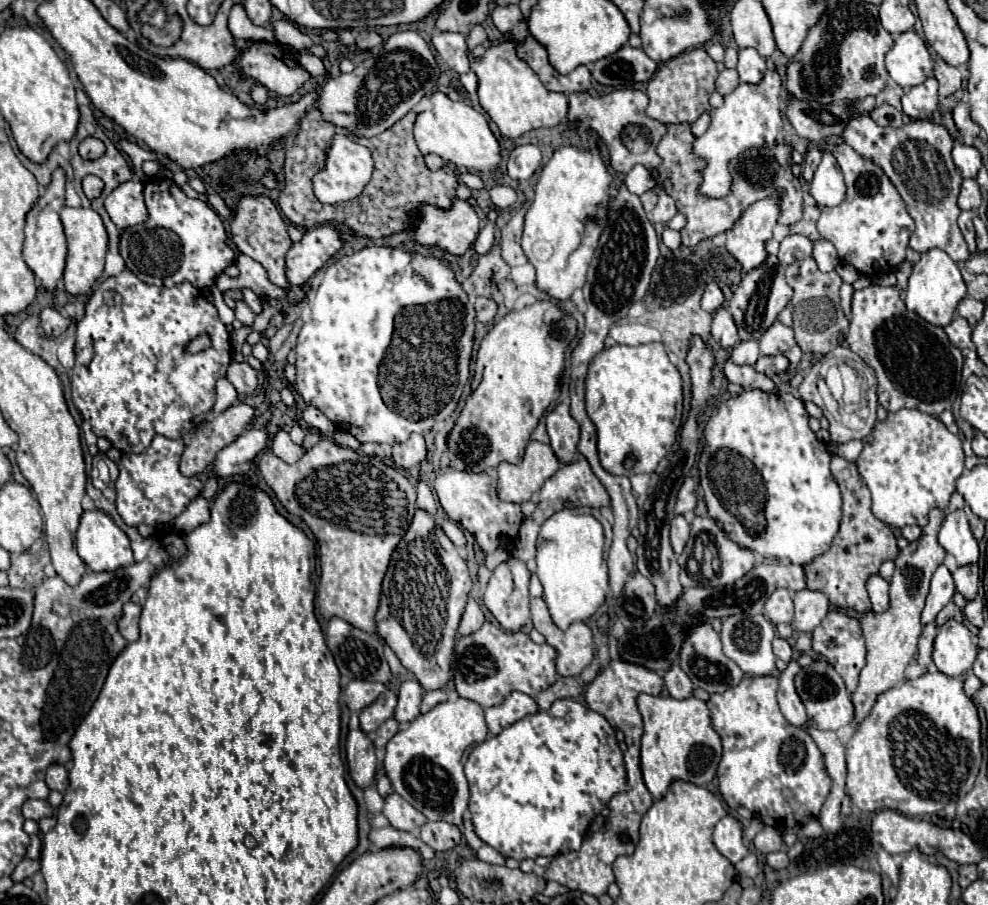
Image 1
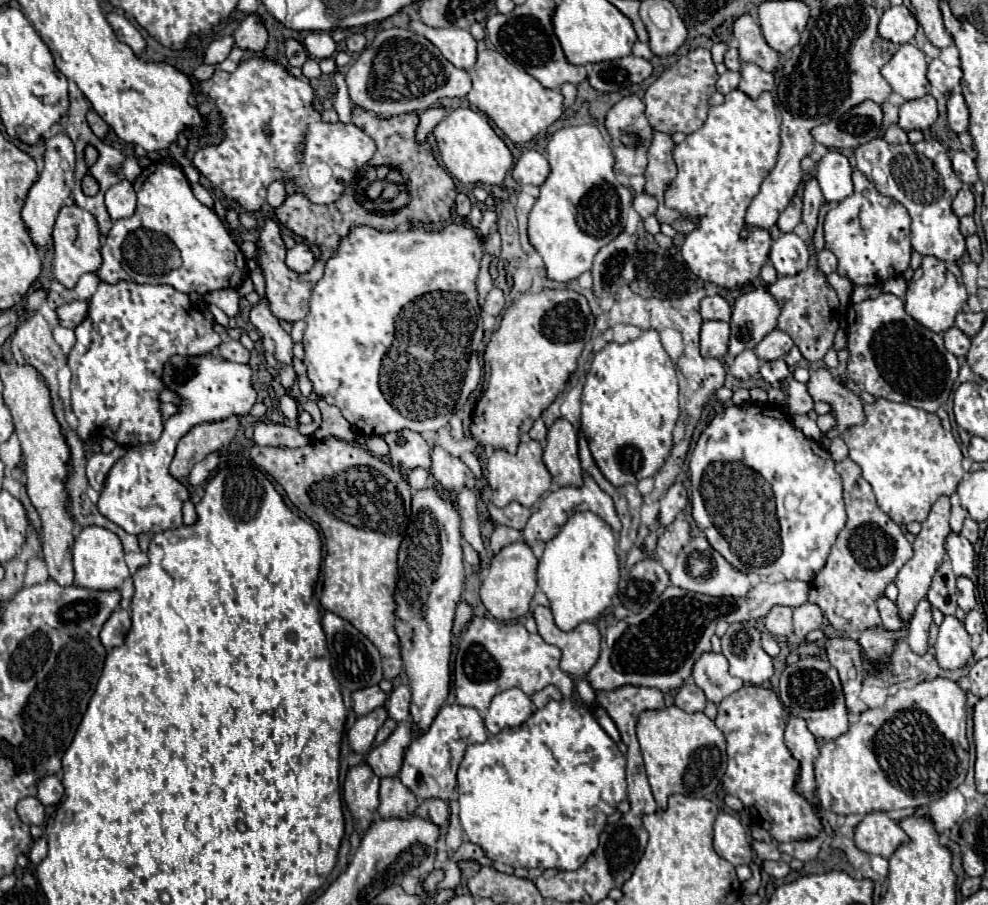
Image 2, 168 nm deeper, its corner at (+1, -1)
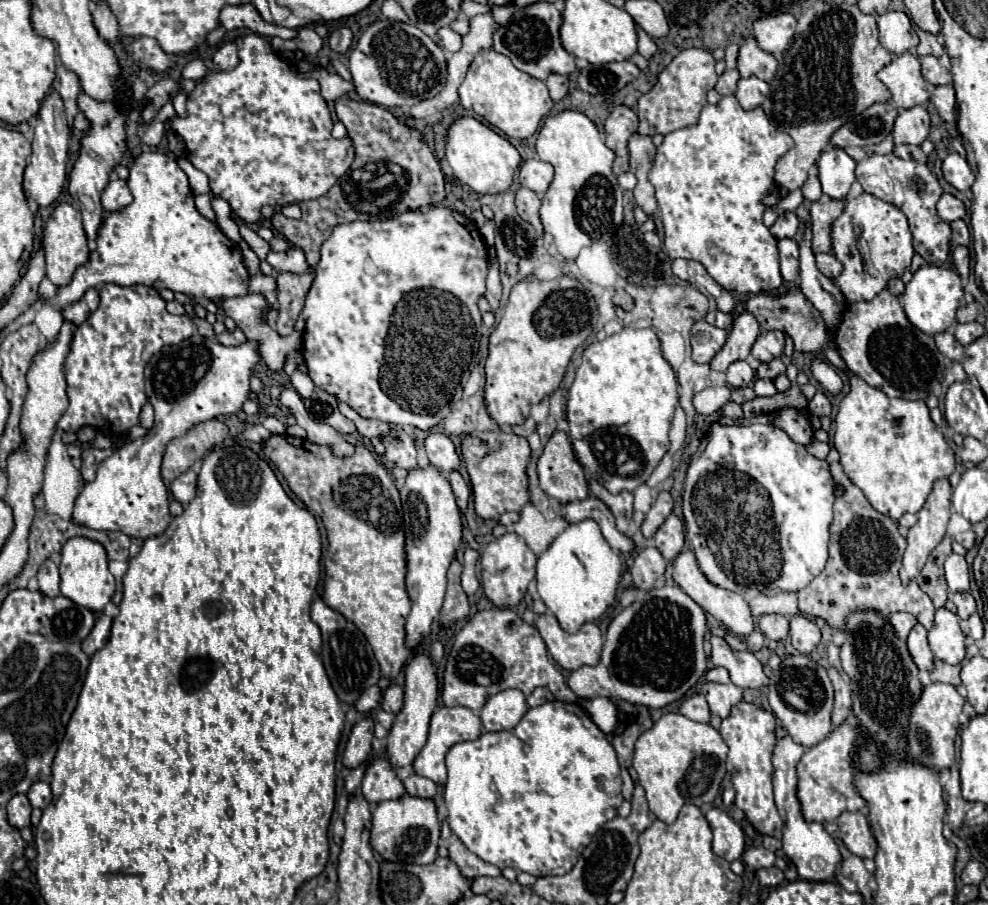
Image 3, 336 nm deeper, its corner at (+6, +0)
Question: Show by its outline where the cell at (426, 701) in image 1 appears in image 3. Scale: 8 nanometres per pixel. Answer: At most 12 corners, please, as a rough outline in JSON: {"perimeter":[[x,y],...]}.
{"perimeter":[[364,767],[352,769],[346,777],[348,797],[356,795],[360,789],[360,777],[364,775]]}

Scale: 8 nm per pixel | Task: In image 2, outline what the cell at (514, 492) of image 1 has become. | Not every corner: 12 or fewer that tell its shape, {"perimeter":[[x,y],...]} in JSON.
{"perimeter":[[525,440],[517,454],[487,460],[491,500],[531,508],[551,486],[543,448]]}

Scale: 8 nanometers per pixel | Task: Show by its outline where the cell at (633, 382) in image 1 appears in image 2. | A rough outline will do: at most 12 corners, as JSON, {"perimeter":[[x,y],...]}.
{"perimeter":[[655,330],[609,342],[581,428],[613,486],[665,462],[675,364]]}

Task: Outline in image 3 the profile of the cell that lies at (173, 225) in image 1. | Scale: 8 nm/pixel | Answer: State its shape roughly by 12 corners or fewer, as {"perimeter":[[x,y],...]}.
{"perimeter":[[144,151],[134,197],[44,303],[98,285],[220,301],[248,293],[238,243],[194,207],[174,157]]}

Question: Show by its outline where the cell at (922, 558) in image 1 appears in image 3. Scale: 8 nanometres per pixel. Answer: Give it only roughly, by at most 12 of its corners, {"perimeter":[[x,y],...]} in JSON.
{"perimeter":[[938,479],[908,529],[900,569],[920,575],[946,535],[952,487]]}

